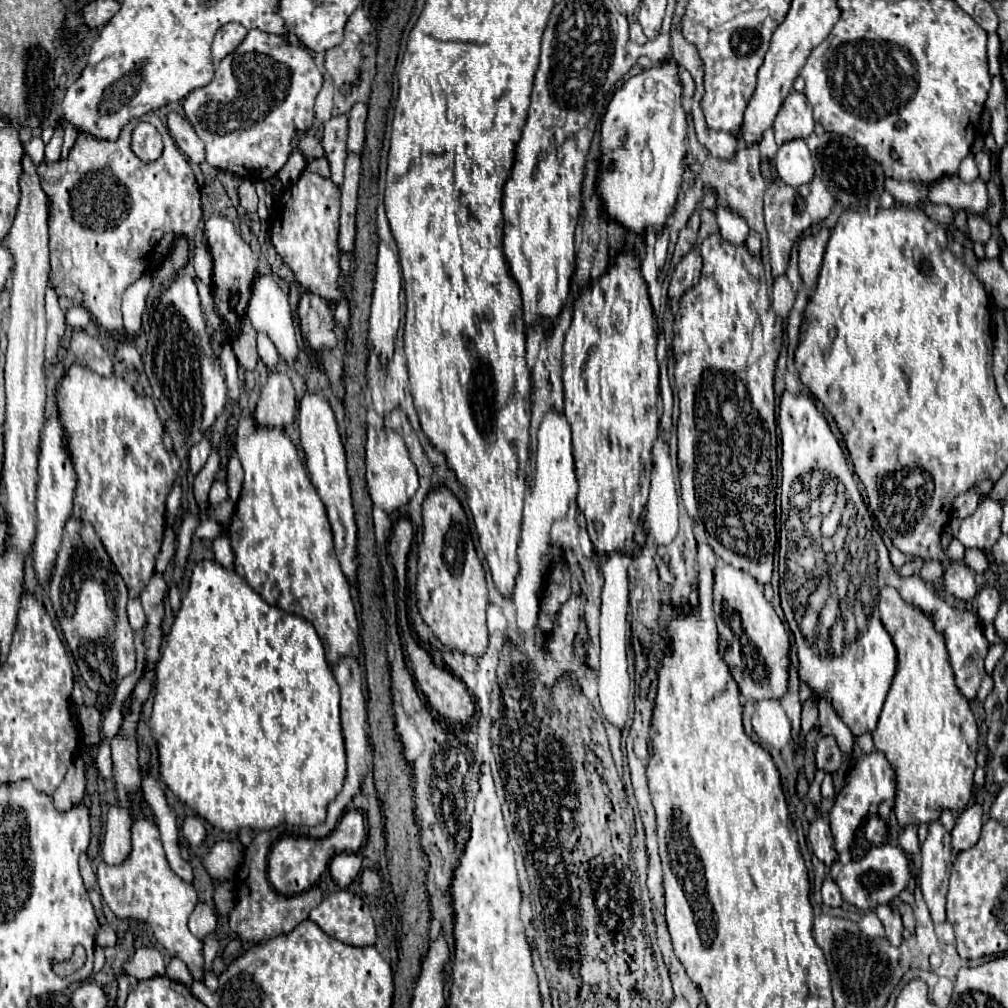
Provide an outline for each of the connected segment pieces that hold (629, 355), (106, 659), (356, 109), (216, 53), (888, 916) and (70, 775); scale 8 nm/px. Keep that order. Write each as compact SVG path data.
M621 254L605 276L575 294L573 322L563 346L565 416L573 434L573 458L579 480L577 506L585 518L585 528L595 552L603 556L613 552L625 554L627 540L635 540L635 534L643 524L651 484L653 444L659 436L657 338L653 332L653 308L647 284L637 268L637 256Z
M67 520L49 588L57 620L83 680L95 692L115 690L135 670L133 630L125 614L127 586L89 522Z
M363 102L353 104L349 112L349 140L347 140L349 152L361 152L365 140L365 120L367 120L367 104Z
M241 24L221 26L215 40L213 40L213 58L215 58L215 62L225 58L229 52L233 52L243 42L245 36L247 36L247 30Z
M885 904L885 906L877 906L875 908L879 920L883 922L885 926L885 932L887 932L887 940L891 946L899 946L901 944L901 932L903 932L903 924L901 924L901 916L899 916L899 910L895 904Z
M75 760L69 766L67 776L61 782L59 790L55 790L53 794L53 806L59 812L67 812L79 806L83 798L85 798L85 768L83 768L83 760Z

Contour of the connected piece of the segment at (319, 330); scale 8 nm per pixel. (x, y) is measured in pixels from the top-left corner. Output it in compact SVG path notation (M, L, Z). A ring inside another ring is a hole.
M303 292L297 304L301 330L313 350L333 350L337 346L331 304L311 292Z

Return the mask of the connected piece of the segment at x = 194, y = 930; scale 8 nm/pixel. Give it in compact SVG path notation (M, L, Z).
M199 902L189 918L189 930L191 934L195 934L199 940L205 938L207 934L215 932L217 928L217 914L211 906L207 906L205 902Z

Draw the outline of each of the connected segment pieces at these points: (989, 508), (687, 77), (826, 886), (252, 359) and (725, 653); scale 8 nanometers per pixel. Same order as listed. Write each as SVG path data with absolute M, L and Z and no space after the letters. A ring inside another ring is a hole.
M981 500L981 504L971 516L953 520L951 528L953 536L965 548L991 550L991 546L1001 536L1001 520L1003 520L1001 504L993 500Z
M679 68L679 82L683 86L683 98L693 98L695 92L695 82L691 78L691 74L685 68Z
M825 878L821 894L823 894L823 904L827 904L827 906L841 906L841 902L843 902L841 892L839 892L837 884L831 882L831 878Z
M247 318L243 320L243 334L239 334L239 338L235 338L235 342L233 342L233 352L245 370L257 368L257 362L259 362L257 332L253 330L253 326Z
M719 562L715 566L713 610L719 632L719 654L725 660L741 694L747 700L779 700L787 692L789 636L779 616L765 600L763 586L759 586L749 572Z

